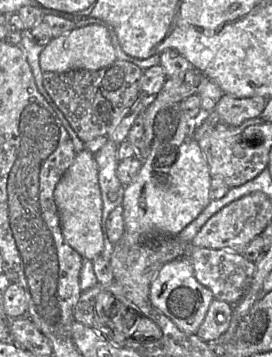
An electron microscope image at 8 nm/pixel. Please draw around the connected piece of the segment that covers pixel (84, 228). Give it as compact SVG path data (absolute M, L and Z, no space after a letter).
M88 150L76 153L72 165L57 183L53 197L57 205L66 242L84 259L94 260L104 250L102 227L103 201L98 182L98 167L94 154Z

